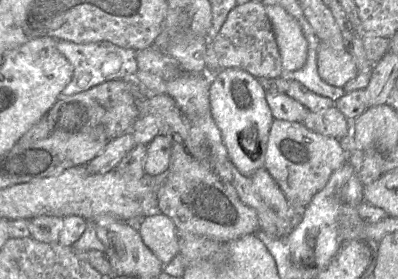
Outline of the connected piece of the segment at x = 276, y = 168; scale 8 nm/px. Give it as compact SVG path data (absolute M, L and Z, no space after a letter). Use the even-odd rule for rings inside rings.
M275 120L269 132L264 168L277 182L294 211L303 211L332 173L347 162L344 141L315 133L302 123Z

